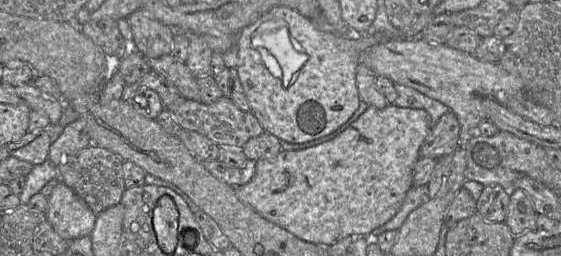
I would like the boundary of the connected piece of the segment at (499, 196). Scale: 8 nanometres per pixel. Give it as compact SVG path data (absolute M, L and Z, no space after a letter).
M500 185L484 186L476 200L476 212L487 222L505 222L510 192Z

